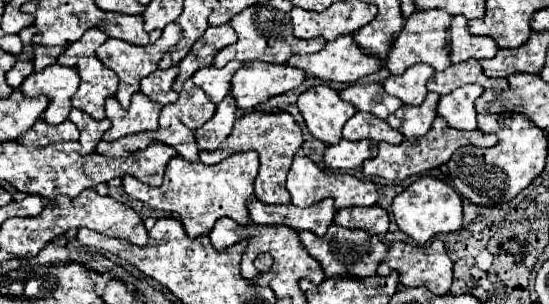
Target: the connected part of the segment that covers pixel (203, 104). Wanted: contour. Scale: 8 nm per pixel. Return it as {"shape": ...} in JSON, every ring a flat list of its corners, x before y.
{"shape":[[190,79,184,83,184,89,180,91,180,99,174,105,162,107,160,115,160,127,168,127,170,117,178,117,186,127,198,129,204,125,212,115,216,113,216,105,210,101,210,97,194,85]]}

